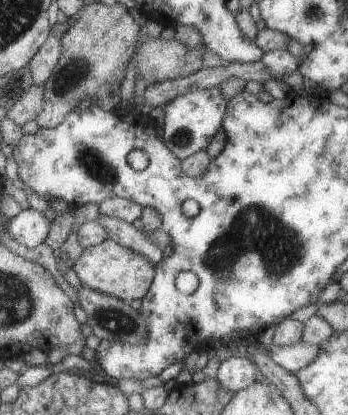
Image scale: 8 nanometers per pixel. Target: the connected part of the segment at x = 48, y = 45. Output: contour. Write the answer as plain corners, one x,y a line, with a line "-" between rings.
48,36
48,39
36,55
30,62
30,74
32,74
32,82
36,86
44,86
50,77
50,74
54,71
54,66
58,63
62,54
62,44
60,44
60,38

